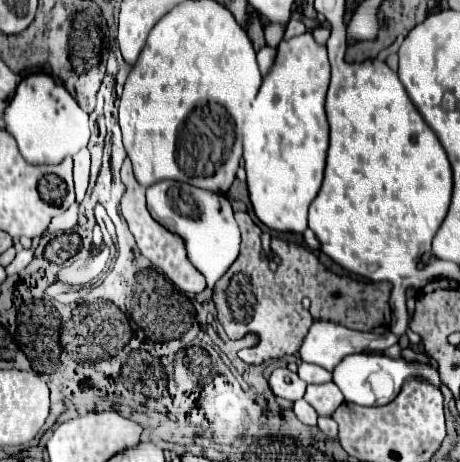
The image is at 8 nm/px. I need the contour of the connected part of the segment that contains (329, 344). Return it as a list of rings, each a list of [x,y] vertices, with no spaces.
[[[314,321],[308,335],[304,337],[302,345],[300,345],[300,359],[306,361],[306,363],[314,363],[314,365],[320,365],[328,371],[332,371],[340,361],[342,357],[350,355],[350,353],[374,353],[374,351],[384,351],[392,345],[398,343],[398,337],[392,333],[392,331],[386,331],[384,335],[378,335],[378,333],[362,333],[362,331],[352,331],[344,325],[338,325],[338,323],[332,323],[332,321]]]

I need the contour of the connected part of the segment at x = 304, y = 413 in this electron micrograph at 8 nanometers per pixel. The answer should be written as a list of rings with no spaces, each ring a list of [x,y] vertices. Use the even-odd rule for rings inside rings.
[[[304,399],[294,401],[294,413],[296,413],[296,417],[298,417],[302,423],[306,423],[306,425],[316,425],[318,415],[316,415],[316,411],[314,411]]]

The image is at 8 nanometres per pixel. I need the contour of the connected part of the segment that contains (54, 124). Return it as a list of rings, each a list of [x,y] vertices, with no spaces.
[[[44,73],[28,75],[16,87],[10,105],[4,109],[4,131],[8,131],[30,165],[56,165],[64,157],[78,153],[88,145],[90,127],[88,113],[76,103],[66,87]]]

